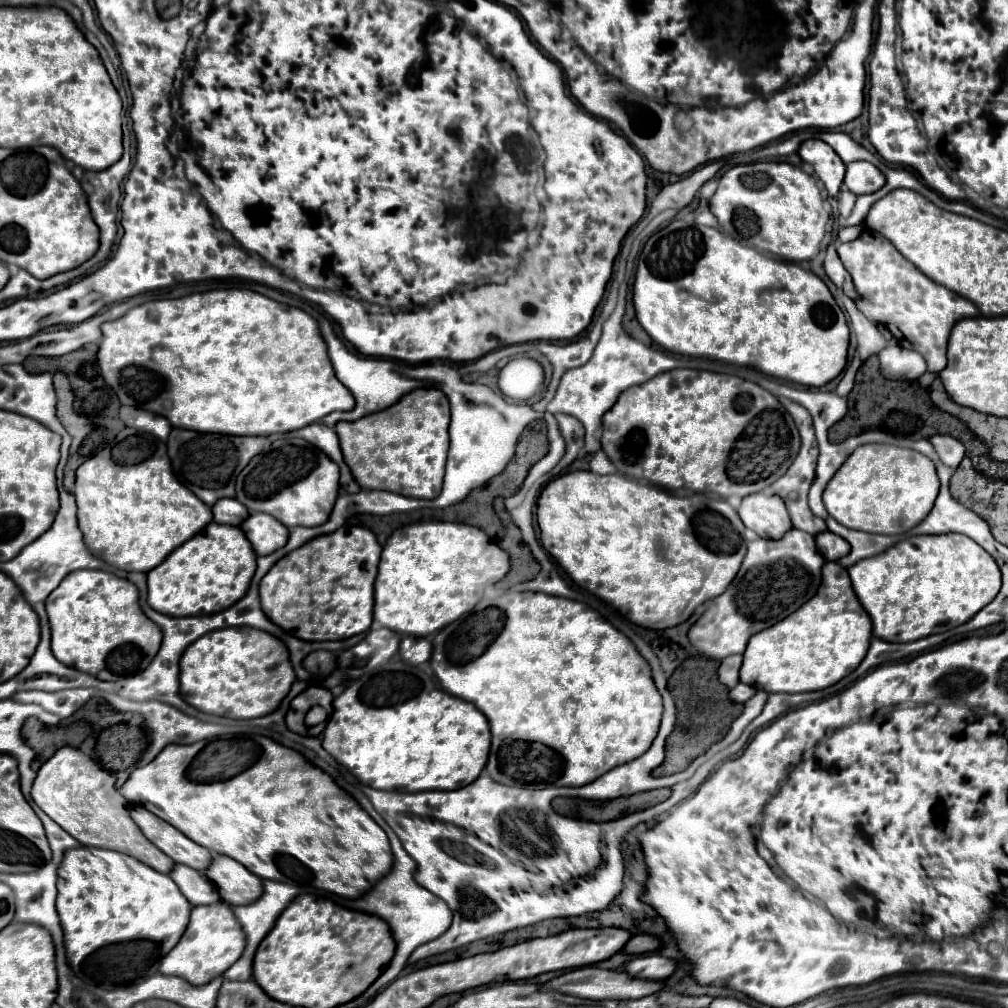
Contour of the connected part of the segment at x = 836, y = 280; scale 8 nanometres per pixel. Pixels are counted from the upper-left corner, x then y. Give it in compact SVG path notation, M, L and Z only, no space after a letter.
M832 241L832 243L828 245L828 249L826 249L824 269L826 269L826 275L830 277L830 281L832 281L836 287L840 287L852 301L858 299L858 293L856 293L856 289L854 289L854 285L852 285L852 279L848 277L848 271L844 269L844 265L842 265L836 249L834 249L834 241Z

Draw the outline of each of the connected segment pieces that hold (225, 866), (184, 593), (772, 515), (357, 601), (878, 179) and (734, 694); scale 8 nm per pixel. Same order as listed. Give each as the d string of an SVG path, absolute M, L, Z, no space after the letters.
M214 855L206 877L216 885L220 897L230 905L248 905L260 897L262 879L232 857Z
M210 523L148 573L148 605L164 615L212 615L242 599L256 571L256 553L240 527Z
M752 493L744 497L738 507L738 515L748 529L756 531L758 537L764 539L778 539L792 529L784 501L780 501L776 495Z
M340 527L282 557L260 581L264 613L302 641L340 641L368 631L382 547L366 527Z
M850 163L844 185L856 195L870 194L884 185L884 175L872 163Z
M738 683L734 689L730 689L730 701L734 703L746 703L750 697L754 697L756 689L746 685L746 683Z

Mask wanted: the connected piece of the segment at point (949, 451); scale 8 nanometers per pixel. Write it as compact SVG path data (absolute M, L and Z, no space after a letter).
M934 435L930 439L930 443L934 445L934 449L944 465L948 465L952 469L956 469L960 465L960 461L964 457L964 445L958 439L954 439L950 435Z

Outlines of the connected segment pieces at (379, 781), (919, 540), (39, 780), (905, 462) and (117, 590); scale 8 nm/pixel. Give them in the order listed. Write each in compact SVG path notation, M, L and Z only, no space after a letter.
M388 661L388 663L380 665L374 673L368 673L368 675L352 681L344 689L344 693L334 699L334 713L330 715L330 719L326 723L326 729L322 735L322 745L338 763L348 767L352 771L352 775L358 777L360 783L364 783L372 789L384 789L384 791L396 791L396 789L400 789L400 791L416 791L416 789L440 789L440 791L444 791L444 789L448 789L448 791L452 791L452 789L460 789L460 787L476 781L480 771L484 769L484 765L488 761L488 753L490 753L490 725L488 725L484 713L480 713L472 703L440 691L434 685L434 681L424 671L420 671L418 667L404 665L402 661Z
M958 533L912 535L880 555L858 561L848 575L872 619L874 635L892 643L950 631L972 619L1000 591L1000 569L992 555Z
M74 747L58 749L40 769L32 785L34 803L54 819L66 833L86 847L114 849L136 857L160 873L170 873L174 861L152 845L126 811L126 799L116 791L112 773L98 767L88 755Z
M868 443L860 445L834 473L824 489L824 505L830 517L850 529L900 535L916 527L932 509L938 495L938 475L934 463L912 449Z
M106 571L70 573L48 595L46 613L52 631L52 653L58 661L102 681L116 681L144 671L162 643L160 627L138 605L138 589Z

